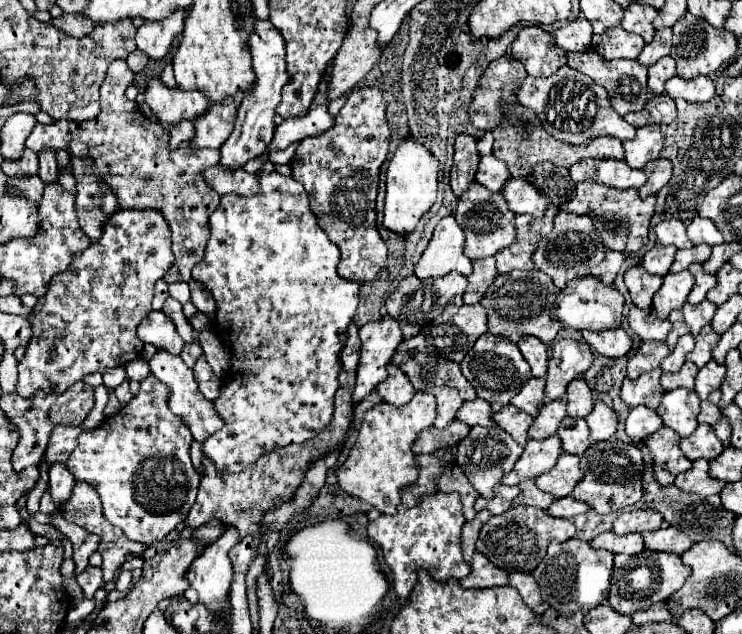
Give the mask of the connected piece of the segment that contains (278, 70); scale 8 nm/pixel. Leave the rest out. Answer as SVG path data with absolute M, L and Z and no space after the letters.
M252 14L252 18L254 18L254 30L248 36L248 48L252 54L252 70L256 74L256 84L254 84L252 92L246 94L246 100L242 100L238 118L234 122L234 130L220 148L220 164L230 170L242 168L248 160L260 156L266 150L266 146L270 144L272 134L274 134L272 118L276 114L276 106L282 100L280 90L288 82L288 72L286 72L286 64L284 64L286 48L284 48L282 34L272 26L270 20L260 20L256 14Z

